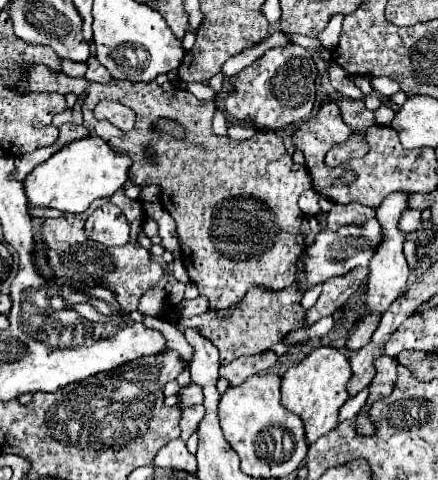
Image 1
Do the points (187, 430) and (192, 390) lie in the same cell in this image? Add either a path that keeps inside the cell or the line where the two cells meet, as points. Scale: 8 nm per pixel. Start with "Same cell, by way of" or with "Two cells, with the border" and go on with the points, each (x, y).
Two cells, with the border (181, 410), (191, 405), (203, 404)

